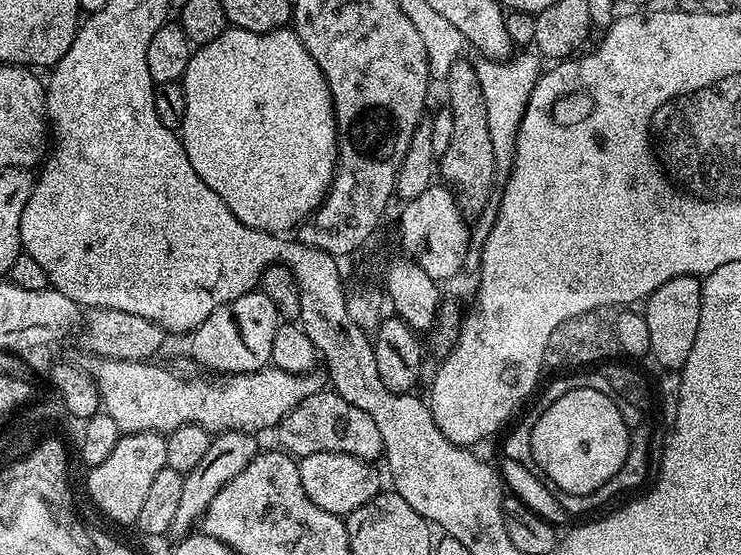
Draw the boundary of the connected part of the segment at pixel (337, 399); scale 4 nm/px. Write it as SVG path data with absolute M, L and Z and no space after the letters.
M331 390L315 392L298 402L298 406L294 406L282 417L274 435L280 439L279 447L296 458L319 452L333 452L376 462L381 459L384 451L382 434L378 434L374 418L370 418L366 410L358 410L358 406L350 406L346 398Z

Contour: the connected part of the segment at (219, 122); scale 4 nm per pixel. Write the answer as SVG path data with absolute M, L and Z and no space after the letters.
M231 26L225 28L214 42L206 42L199 45L193 51L190 62L186 66L182 77L184 93L186 94L186 114L182 126L178 129L180 141L184 143L186 158L190 158L190 166L198 170L198 178L230 206L242 223L251 228L257 228L263 232L273 234L288 234L297 226L304 223L317 208L325 196L328 195L328 188L332 185L332 175L336 172L336 113L332 111L332 95L328 89L326 78L322 70L318 70L318 62L310 58L310 50L302 46L302 42L296 37L291 27L285 26L275 28L272 32L255 32L254 30L242 30Z

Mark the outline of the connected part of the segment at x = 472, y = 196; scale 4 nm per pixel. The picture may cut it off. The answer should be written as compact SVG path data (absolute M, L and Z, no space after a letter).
M457 60L448 71L448 100L446 106L454 114L454 134L444 156L439 157L438 172L443 183L451 188L456 204L465 217L483 217L488 199L494 193L492 183L497 183L493 143L490 142L489 123L486 120L486 98L482 98L482 82L475 63Z

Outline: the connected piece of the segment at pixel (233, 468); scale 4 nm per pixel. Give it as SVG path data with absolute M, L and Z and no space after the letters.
M242 431L217 432L213 435L210 447L207 448L206 455L199 460L198 466L194 466L194 470L184 473L182 499L172 523L171 535L173 537L183 538L189 535L193 531L192 523L195 520L197 523L210 506L210 502L214 502L214 494L218 494L218 490L222 490L222 486L226 486L226 482L230 482L230 478L234 478L238 474L242 474L242 470L246 470L246 466L258 455L256 440L257 437L253 433Z

